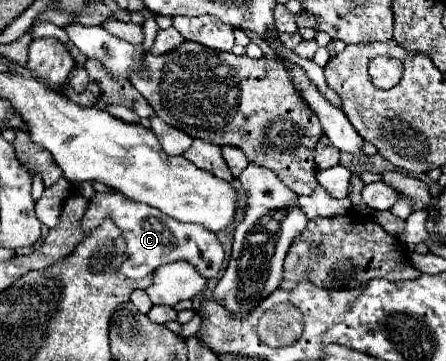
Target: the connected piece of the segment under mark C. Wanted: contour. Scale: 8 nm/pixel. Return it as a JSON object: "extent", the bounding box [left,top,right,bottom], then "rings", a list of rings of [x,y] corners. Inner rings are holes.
{"extent":[82,191,224,281],"rings":[[[118,191],[96,193],[90,199],[88,211],[82,219],[84,233],[90,235],[90,231],[94,227],[98,227],[102,223],[102,219],[106,219],[106,217],[110,217],[124,233],[124,239],[126,239],[126,245],[128,245],[126,247],[128,259],[124,261],[120,273],[126,275],[128,279],[138,281],[146,275],[152,275],[152,271],[156,267],[160,267],[164,263],[174,263],[174,261],[186,261],[192,267],[196,267],[196,271],[204,279],[212,279],[212,277],[218,275],[218,271],[224,263],[222,245],[212,231],[208,231],[206,227],[200,227],[200,225],[180,223],[180,221],[164,215],[160,209],[136,203],[136,201],[128,199],[126,195],[120,195]]]}

